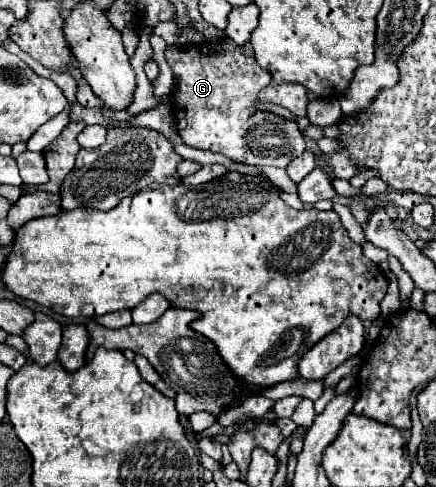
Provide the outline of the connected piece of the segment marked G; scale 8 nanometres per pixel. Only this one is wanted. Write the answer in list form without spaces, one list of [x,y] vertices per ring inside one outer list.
[[[203,41],[201,45],[191,45],[189,49],[175,49],[169,47],[165,51],[167,63],[173,69],[175,75],[175,109],[181,113],[181,137],[189,147],[203,149],[203,151],[213,151],[213,153],[223,153],[231,157],[233,161],[257,165],[257,167],[287,167],[295,157],[303,155],[305,151],[305,139],[301,135],[301,129],[293,121],[285,121],[279,115],[273,113],[263,113],[253,107],[257,101],[257,93],[271,83],[271,73],[261,69],[255,61],[253,47],[245,45],[233,47],[233,41]]]

